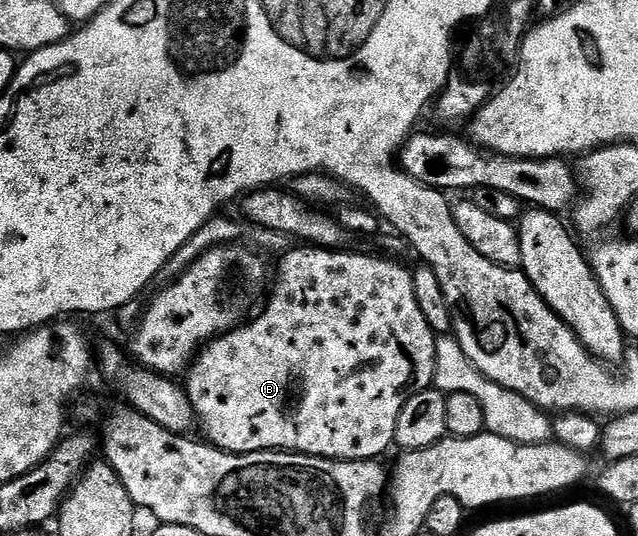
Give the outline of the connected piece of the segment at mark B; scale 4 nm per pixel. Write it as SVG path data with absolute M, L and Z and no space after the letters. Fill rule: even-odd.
M294 247L280 258L281 266L275 269L265 310L250 325L242 324L213 338L193 358L193 364L183 377L183 390L196 424L199 429L201 425L205 432L204 440L208 444L222 449L225 453L288 451L306 453L312 457L326 457L332 461L372 461L384 458L384 453L389 448L394 448L395 423L399 423L399 411L403 411L403 403L407 403L412 393L418 393L420 389L428 389L433 385L437 337L427 319L423 319L423 311L419 311L413 274L408 268L405 270L397 261L384 261L383 258L372 257L369 253L345 252L318 247Z

